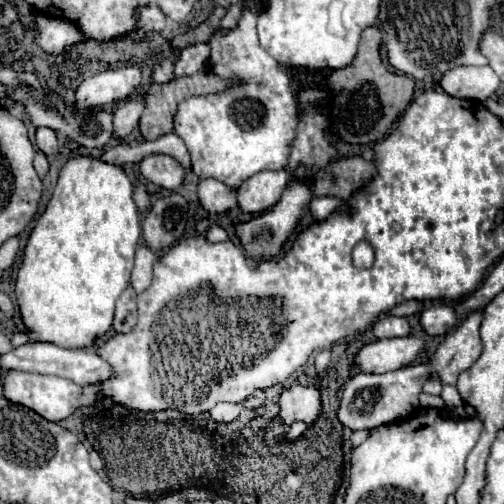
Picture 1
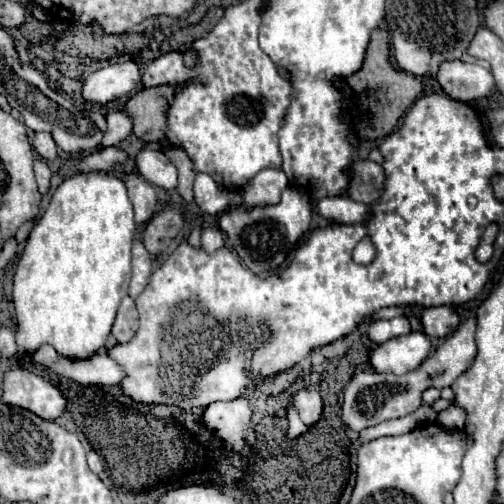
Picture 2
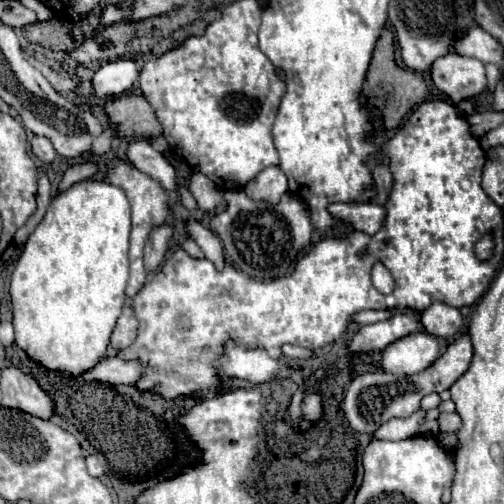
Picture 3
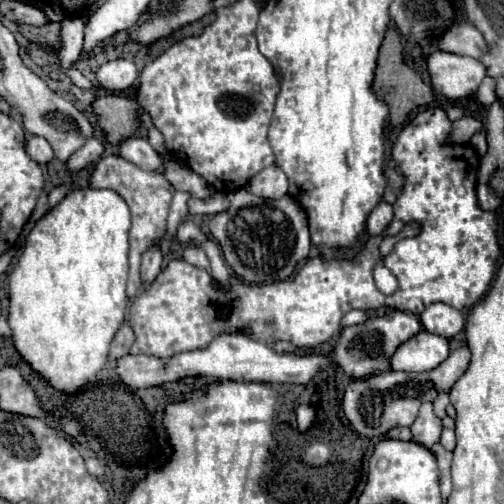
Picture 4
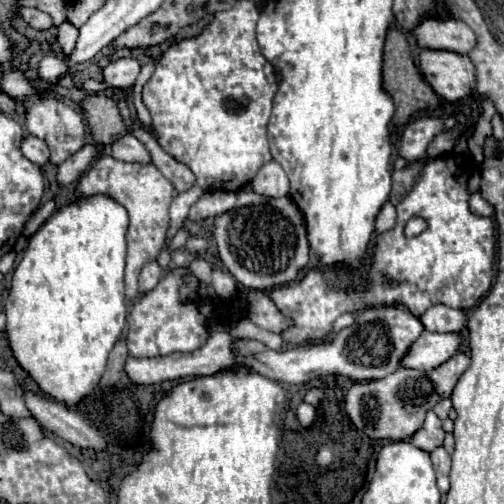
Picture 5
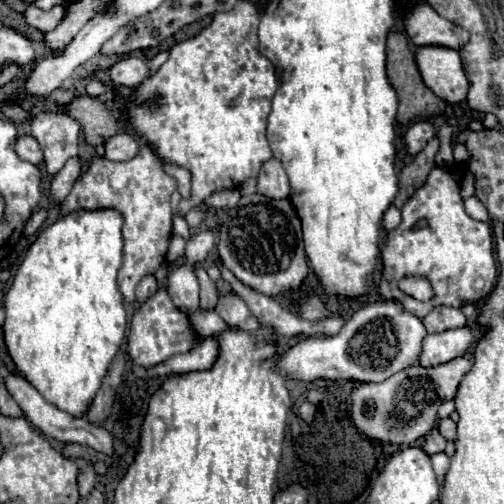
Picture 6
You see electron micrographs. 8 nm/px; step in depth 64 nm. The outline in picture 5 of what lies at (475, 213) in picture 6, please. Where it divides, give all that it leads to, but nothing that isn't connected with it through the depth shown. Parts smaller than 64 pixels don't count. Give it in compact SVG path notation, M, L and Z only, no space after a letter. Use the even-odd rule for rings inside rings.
M472 194L472 198L470 198L470 208L472 208L472 212L476 212L478 216L494 216L492 204L486 202L480 194Z

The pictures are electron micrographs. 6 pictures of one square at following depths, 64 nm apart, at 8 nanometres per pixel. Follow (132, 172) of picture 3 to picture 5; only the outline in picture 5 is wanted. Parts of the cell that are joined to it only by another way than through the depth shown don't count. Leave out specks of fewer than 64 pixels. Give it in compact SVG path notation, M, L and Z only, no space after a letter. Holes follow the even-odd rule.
M100 156L96 164L82 176L76 196L94 196L94 194L108 194L116 202L124 204L124 208L130 214L130 226L128 226L128 256L126 256L126 298L136 300L138 298L138 274L144 262L152 260L152 254L160 254L168 230L168 208L172 202L172 182L164 180L164 176L158 172L154 164L134 164L134 162L122 162L112 156Z

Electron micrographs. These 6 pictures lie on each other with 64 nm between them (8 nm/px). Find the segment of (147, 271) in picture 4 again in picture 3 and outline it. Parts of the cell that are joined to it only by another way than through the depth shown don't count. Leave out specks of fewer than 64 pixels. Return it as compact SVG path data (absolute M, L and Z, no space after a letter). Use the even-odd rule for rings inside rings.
M168 222L152 228L152 232L148 234L148 240L144 246L144 262L146 262L148 272L152 272L164 260L172 234L174 234L174 226Z

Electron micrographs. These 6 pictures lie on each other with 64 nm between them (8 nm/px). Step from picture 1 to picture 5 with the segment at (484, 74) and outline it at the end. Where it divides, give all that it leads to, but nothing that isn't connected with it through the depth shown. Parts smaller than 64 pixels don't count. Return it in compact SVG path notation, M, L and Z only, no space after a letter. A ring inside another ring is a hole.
M422 50L420 68L436 94L460 100L476 86L476 68L468 56L444 50Z

